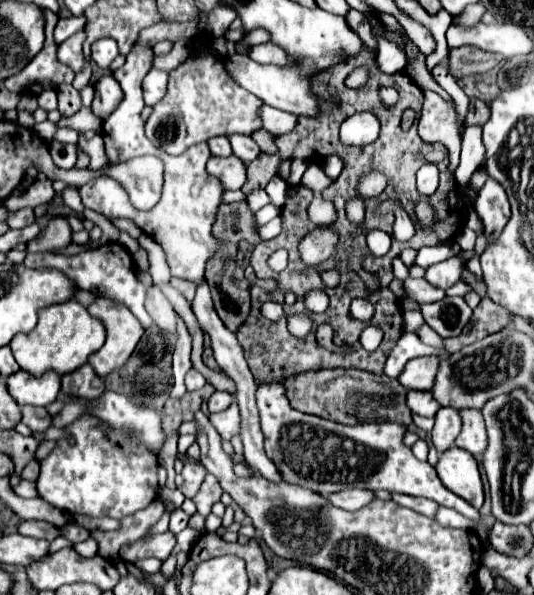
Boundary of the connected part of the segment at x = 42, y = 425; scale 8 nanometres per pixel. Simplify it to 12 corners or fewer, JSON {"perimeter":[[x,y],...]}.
{"perimeter":[[22,407],[22,421],[34,433],[46,433],[52,417],[44,407]]}

